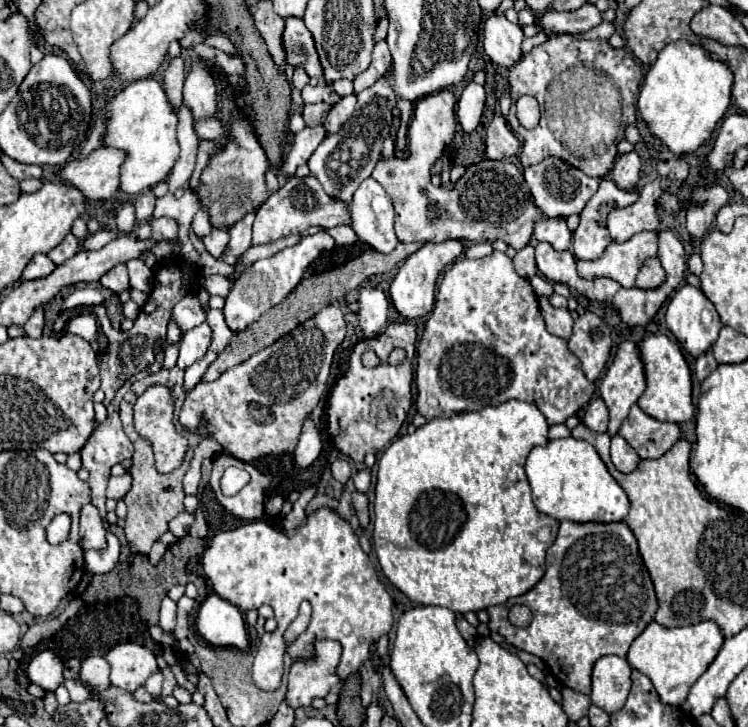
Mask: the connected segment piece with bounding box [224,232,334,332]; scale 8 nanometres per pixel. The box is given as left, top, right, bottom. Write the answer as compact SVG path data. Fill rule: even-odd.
M318 232L314 236L306 236L300 244L286 248L284 252L264 258L264 260L256 260L252 266L248 266L232 284L230 294L226 296L226 306L224 306L224 316L226 316L226 324L232 332L240 332L244 328L248 328L252 322L256 322L264 312L268 312L272 306L280 304L302 280L306 268L310 266L310 262L324 250L332 250L334 248L334 238L328 232Z

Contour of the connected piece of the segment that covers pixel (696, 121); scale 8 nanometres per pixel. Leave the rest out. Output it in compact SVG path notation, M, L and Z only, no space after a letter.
M678 40L658 52L656 62L644 76L636 108L662 146L676 156L686 156L710 140L730 106L730 88L732 72L726 64L712 60L702 46Z

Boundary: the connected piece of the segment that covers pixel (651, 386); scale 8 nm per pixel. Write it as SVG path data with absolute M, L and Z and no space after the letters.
M650 334L648 338L638 342L638 350L640 350L640 360L644 362L644 376L646 376L646 390L638 398L638 406L648 416L662 422L676 422L676 424L688 422L694 416L692 378L680 346L664 334Z

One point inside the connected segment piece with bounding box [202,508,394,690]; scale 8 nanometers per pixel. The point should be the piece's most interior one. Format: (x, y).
(323, 563)

